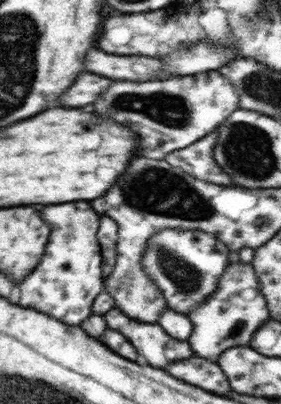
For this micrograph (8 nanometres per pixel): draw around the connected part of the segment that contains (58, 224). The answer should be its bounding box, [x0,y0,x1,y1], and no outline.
[17,202,105,326]

